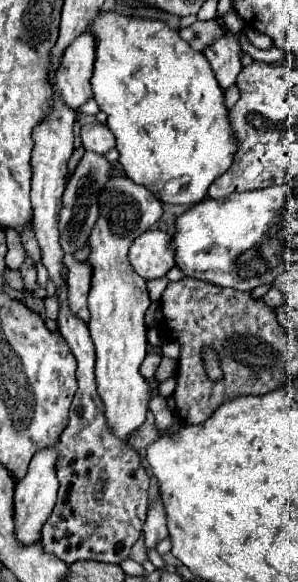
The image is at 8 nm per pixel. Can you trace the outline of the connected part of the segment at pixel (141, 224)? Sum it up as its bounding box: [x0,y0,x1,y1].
[88,177,162,441]

